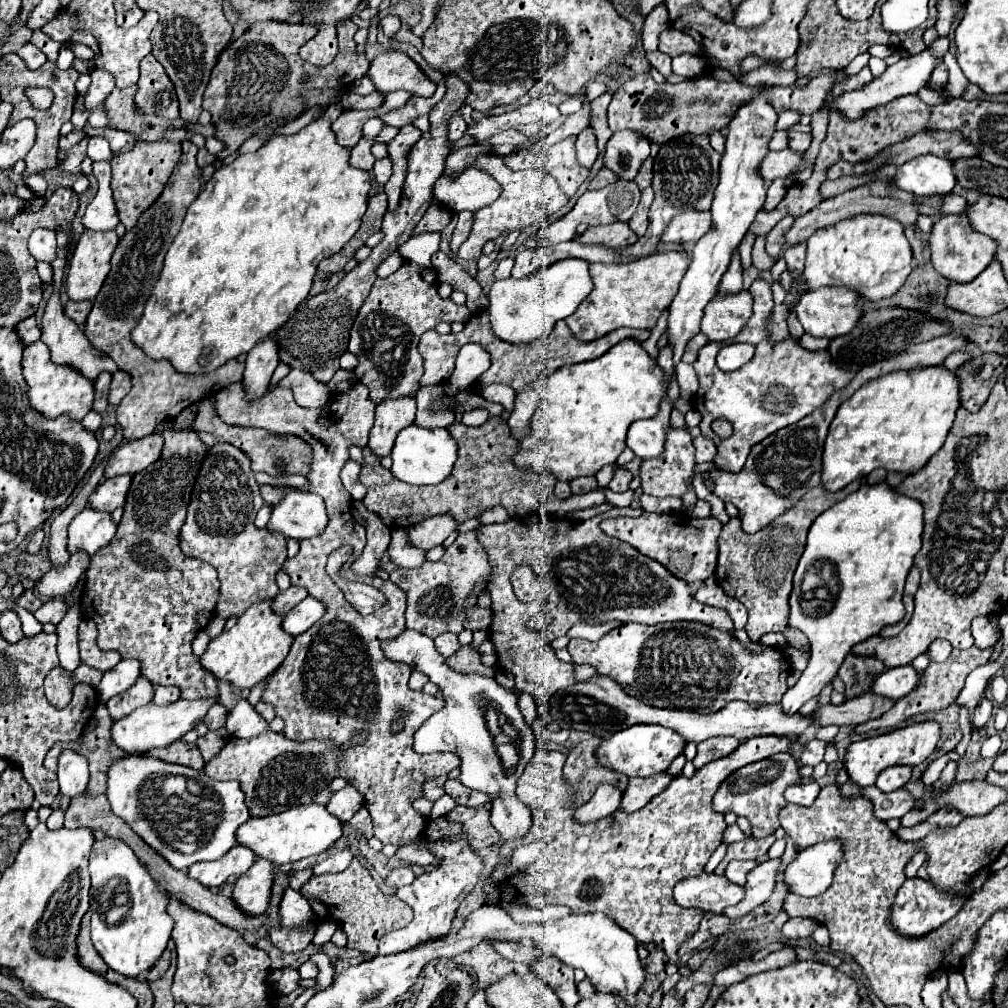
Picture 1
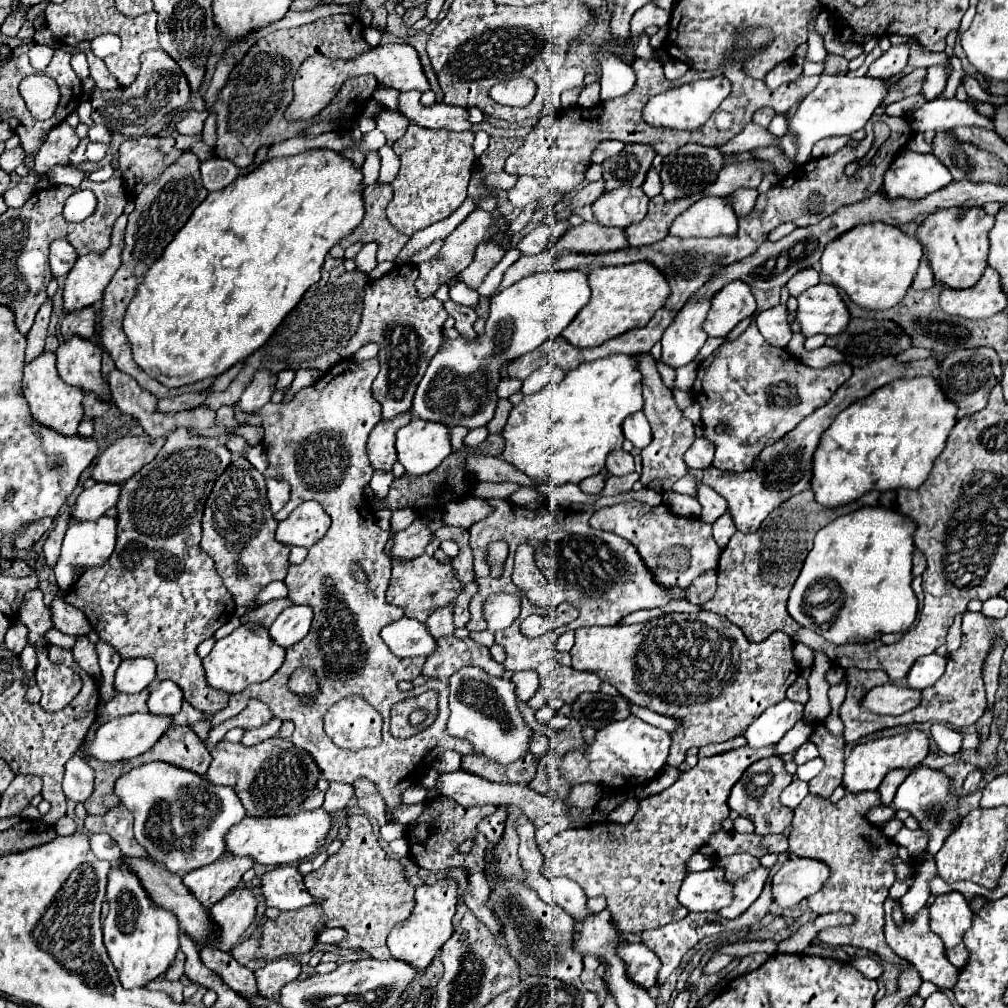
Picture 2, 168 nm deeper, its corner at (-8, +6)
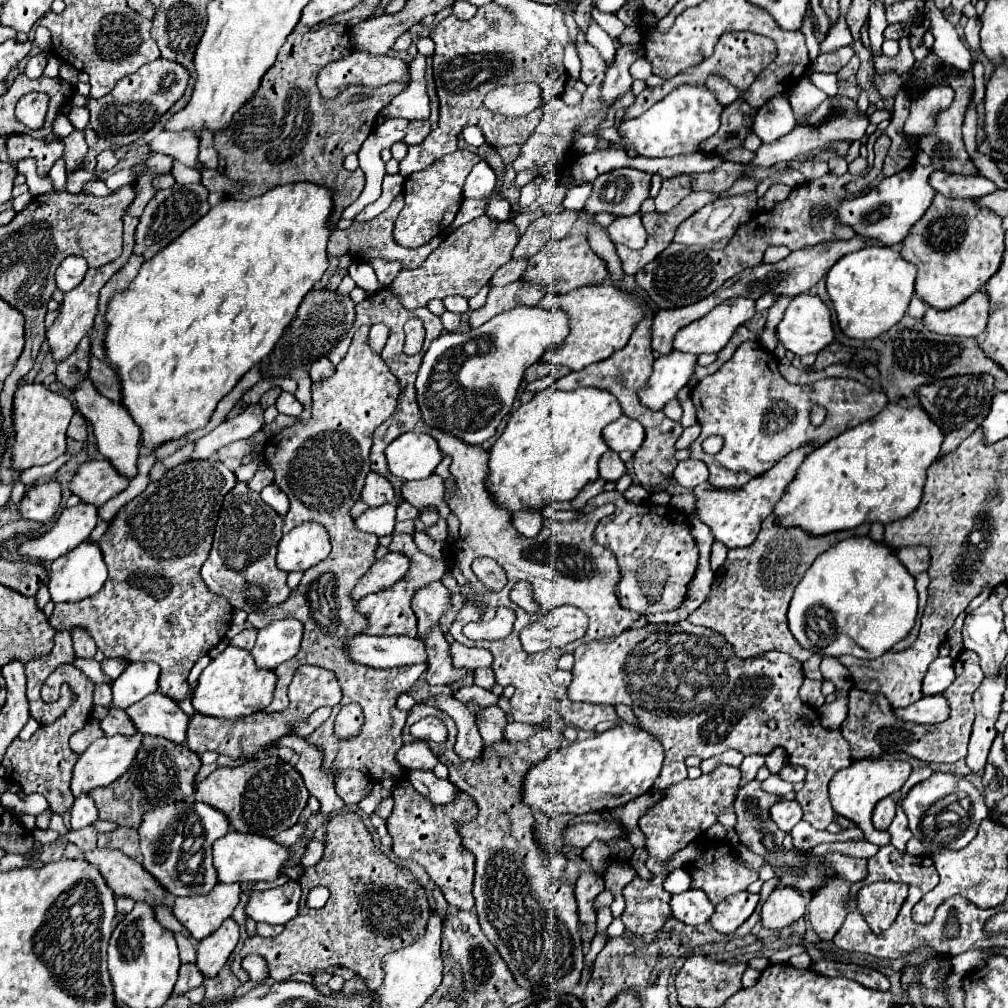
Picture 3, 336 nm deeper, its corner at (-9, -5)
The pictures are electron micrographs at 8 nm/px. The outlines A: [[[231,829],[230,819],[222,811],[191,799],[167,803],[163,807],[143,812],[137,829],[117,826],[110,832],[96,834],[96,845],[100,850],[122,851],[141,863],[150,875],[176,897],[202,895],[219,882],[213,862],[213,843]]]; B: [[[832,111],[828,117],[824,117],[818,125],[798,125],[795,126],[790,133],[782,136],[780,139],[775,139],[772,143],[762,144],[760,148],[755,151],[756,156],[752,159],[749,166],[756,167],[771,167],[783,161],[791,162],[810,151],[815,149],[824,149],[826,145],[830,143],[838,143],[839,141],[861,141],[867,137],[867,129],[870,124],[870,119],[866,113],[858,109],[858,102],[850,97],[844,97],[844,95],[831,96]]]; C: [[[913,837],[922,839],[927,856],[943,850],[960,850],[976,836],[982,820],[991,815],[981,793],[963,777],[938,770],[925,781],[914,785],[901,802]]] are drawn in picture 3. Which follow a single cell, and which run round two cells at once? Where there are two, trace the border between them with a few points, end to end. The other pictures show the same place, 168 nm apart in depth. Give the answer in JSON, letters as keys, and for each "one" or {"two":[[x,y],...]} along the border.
{"A":{"two":[[137,829],[138,847],[142,855],[141,862]]},"B":"one","C":"one"}

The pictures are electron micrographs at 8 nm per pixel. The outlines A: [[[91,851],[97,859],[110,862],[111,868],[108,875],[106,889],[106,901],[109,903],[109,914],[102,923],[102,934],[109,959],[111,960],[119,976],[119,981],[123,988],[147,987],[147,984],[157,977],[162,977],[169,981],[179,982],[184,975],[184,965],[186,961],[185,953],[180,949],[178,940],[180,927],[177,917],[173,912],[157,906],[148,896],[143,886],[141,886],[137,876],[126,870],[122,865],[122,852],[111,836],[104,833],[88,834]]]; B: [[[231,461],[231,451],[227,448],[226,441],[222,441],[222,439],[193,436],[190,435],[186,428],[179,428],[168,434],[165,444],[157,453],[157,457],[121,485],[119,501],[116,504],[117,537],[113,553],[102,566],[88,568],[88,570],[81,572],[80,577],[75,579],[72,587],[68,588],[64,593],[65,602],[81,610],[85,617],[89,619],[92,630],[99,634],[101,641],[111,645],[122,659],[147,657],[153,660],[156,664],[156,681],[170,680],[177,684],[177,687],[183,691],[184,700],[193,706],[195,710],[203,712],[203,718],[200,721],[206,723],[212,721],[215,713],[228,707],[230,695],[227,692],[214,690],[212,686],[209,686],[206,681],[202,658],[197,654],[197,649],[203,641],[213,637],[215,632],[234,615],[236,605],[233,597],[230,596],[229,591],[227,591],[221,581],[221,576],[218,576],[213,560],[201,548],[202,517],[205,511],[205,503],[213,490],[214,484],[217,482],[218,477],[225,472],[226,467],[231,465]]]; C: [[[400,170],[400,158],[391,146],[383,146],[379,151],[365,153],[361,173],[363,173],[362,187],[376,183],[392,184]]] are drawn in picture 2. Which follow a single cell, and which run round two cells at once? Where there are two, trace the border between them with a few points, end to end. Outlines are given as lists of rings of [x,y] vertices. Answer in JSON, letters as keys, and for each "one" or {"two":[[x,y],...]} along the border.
{"A":{"two":[[180,949],[176,952],[175,958],[164,975]]},"B":"one","C":{"two":[[378,151],[380,165],[376,179],[377,182]]}}

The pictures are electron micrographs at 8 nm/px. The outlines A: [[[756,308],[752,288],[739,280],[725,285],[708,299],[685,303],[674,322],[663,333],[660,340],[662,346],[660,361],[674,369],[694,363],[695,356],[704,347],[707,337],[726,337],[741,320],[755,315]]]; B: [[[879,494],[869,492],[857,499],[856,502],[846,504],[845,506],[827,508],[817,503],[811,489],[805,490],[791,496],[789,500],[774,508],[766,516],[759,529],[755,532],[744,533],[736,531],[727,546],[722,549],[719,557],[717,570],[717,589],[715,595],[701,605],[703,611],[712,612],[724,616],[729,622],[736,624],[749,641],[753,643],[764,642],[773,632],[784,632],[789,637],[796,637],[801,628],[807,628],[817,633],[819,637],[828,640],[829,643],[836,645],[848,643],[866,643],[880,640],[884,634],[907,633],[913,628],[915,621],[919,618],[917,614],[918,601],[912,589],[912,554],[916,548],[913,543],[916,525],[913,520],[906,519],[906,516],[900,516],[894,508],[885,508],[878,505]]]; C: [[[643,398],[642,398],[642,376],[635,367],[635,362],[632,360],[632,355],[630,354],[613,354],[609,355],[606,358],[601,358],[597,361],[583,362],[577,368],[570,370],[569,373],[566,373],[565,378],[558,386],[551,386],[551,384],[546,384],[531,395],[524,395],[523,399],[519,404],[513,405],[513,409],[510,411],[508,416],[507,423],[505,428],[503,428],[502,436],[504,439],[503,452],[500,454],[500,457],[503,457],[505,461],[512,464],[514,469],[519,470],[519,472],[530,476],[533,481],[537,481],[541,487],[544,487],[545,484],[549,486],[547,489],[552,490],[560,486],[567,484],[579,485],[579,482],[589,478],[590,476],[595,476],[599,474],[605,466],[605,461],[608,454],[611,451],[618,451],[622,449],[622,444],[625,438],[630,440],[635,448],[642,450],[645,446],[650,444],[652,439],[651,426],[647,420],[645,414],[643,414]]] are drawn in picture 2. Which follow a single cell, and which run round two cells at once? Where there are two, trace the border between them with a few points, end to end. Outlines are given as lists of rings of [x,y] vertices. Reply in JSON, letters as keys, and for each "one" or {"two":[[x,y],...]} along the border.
{"A":{"two":[[711,297],[706,316],[700,326],[708,336]]},"B":{"two":[[877,505],[860,507],[840,515],[815,534],[786,600],[787,613],[802,627]]},"C":{"two":[[641,411],[634,411],[620,424],[620,430],[624,438]]}}

